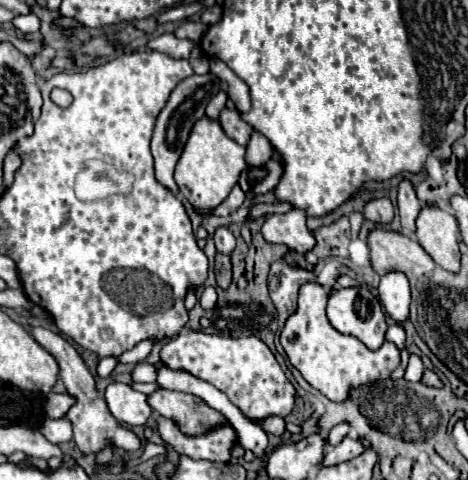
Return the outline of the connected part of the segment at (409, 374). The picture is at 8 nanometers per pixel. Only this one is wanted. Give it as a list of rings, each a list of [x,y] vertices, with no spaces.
[[[410,355],[410,359],[408,359],[408,365],[406,365],[406,373],[404,373],[404,379],[406,381],[412,381],[412,383],[416,383],[416,381],[420,381],[422,379],[422,373],[424,373],[424,365],[422,365],[422,359],[418,357],[418,355]]]

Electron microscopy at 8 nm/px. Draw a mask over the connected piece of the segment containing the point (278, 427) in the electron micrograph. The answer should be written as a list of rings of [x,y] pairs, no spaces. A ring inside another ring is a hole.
[[[264,417],[264,419],[260,419],[258,425],[266,433],[274,433],[274,435],[280,435],[284,431],[284,419],[282,417]]]

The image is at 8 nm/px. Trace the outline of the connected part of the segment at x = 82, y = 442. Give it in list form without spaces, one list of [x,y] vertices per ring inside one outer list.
[[[28,327],[30,335],[58,361],[60,367],[60,377],[68,389],[68,395],[72,395],[76,399],[76,403],[68,409],[68,413],[64,415],[64,419],[68,419],[72,423],[74,429],[74,443],[78,445],[78,449],[82,453],[98,453],[104,447],[116,447],[116,449],[126,449],[126,451],[138,451],[142,447],[142,441],[138,439],[138,435],[126,427],[122,427],[116,417],[108,411],[108,405],[104,401],[104,397],[100,397],[98,389],[96,389],[96,379],[90,373],[90,369],[86,367],[84,359],[78,355],[78,351],[58,333],[44,329],[44,327]]]

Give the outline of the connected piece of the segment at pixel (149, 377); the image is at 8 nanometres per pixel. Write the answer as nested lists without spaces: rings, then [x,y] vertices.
[[[138,363],[134,373],[132,373],[132,379],[134,381],[142,381],[142,383],[150,383],[150,381],[156,381],[156,365],[146,365],[146,363]]]

